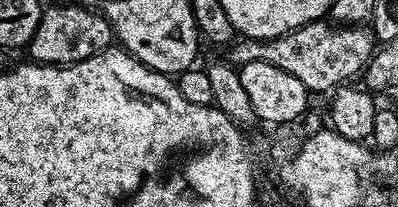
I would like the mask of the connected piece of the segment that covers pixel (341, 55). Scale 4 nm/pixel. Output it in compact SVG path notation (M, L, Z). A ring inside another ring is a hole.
M329 21L305 23L286 35L274 39L238 38L228 48L228 62L239 69L251 61L267 61L267 65L275 65L283 69L283 73L291 73L291 77L299 77L310 93L317 91L332 92L342 86L352 75L360 76L366 64L375 52L375 40L372 30L361 25L334 25Z

